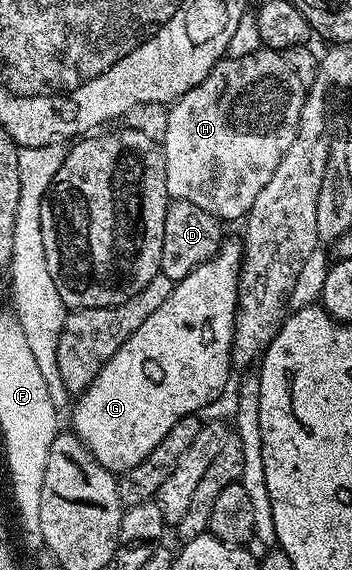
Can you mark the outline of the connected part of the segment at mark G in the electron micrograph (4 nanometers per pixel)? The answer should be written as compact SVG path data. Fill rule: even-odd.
M223 240L221 247L218 248L217 255L209 257L203 265L198 265L193 269L184 280L177 282L172 295L168 295L168 299L164 299L160 311L156 311L149 319L144 319L144 323L140 323L139 329L132 331L132 335L124 343L124 347L120 347L120 351L116 351L116 355L112 355L112 359L108 359L108 363L104 363L104 367L98 372L96 379L90 386L82 393L77 394L72 405L72 412L74 411L72 431L88 447L91 455L111 473L121 475L132 467L136 467L136 463L144 460L148 455L148 451L152 451L152 447L156 447L156 443L160 443L160 439L164 439L164 435L168 435L168 431L172 431L172 427L176 427L176 423L180 423L180 419L195 416L199 412L197 409L204 408L209 401L216 400L225 391L226 384L230 381L230 373L232 374L230 352L232 351L232 339L234 338L234 316L238 310L238 276L241 270L241 240Z

